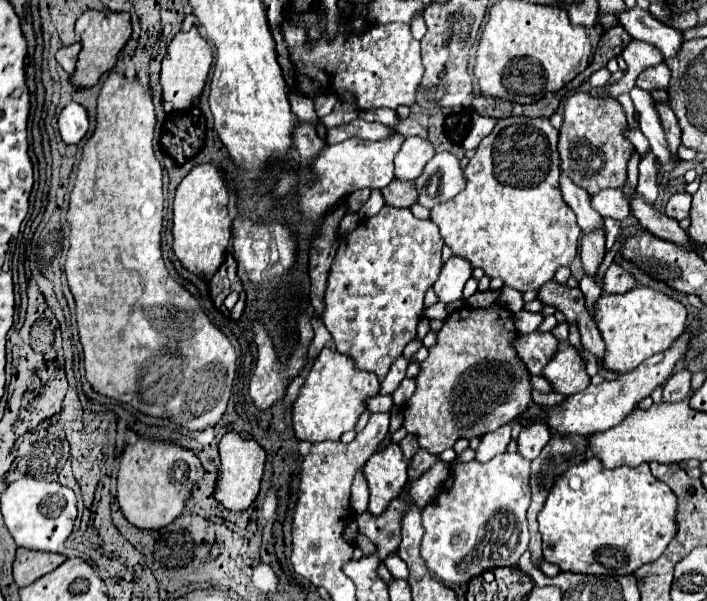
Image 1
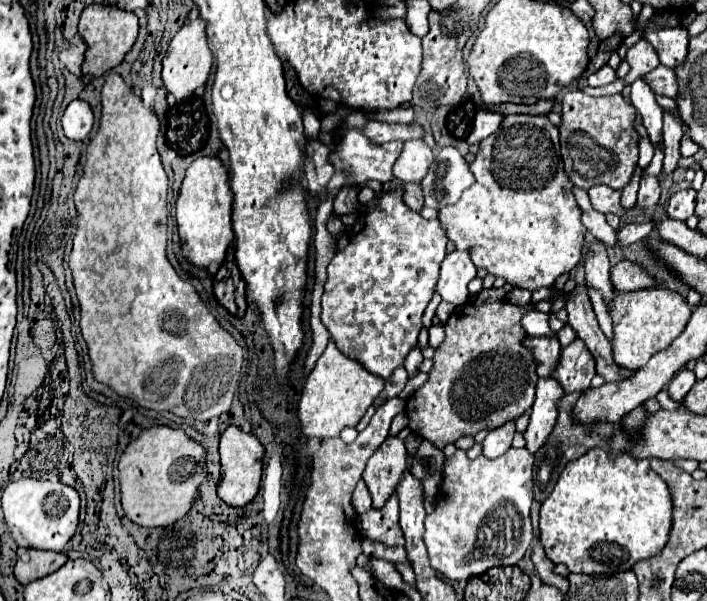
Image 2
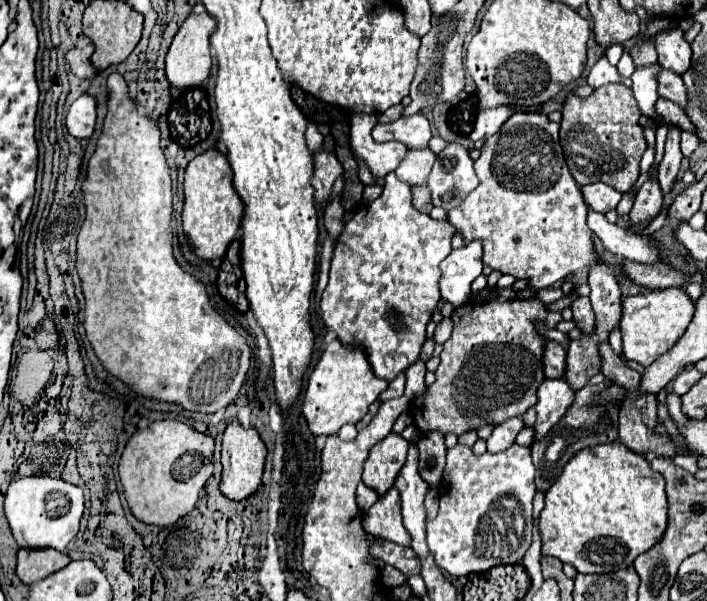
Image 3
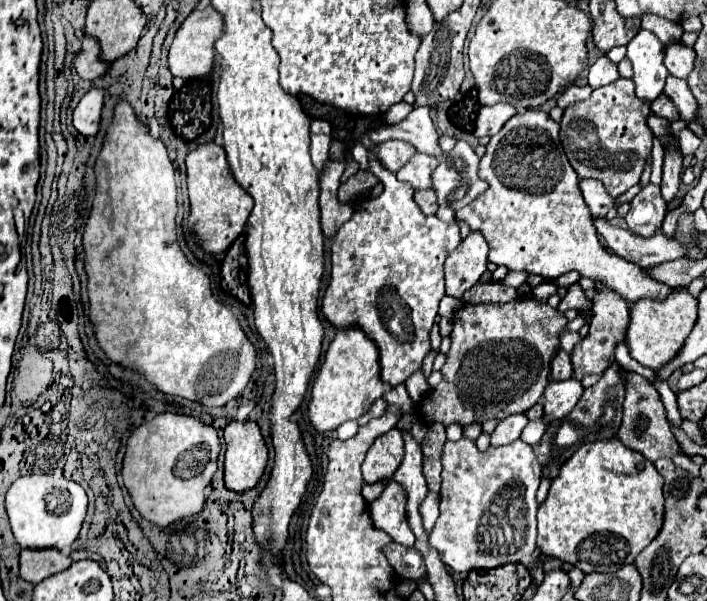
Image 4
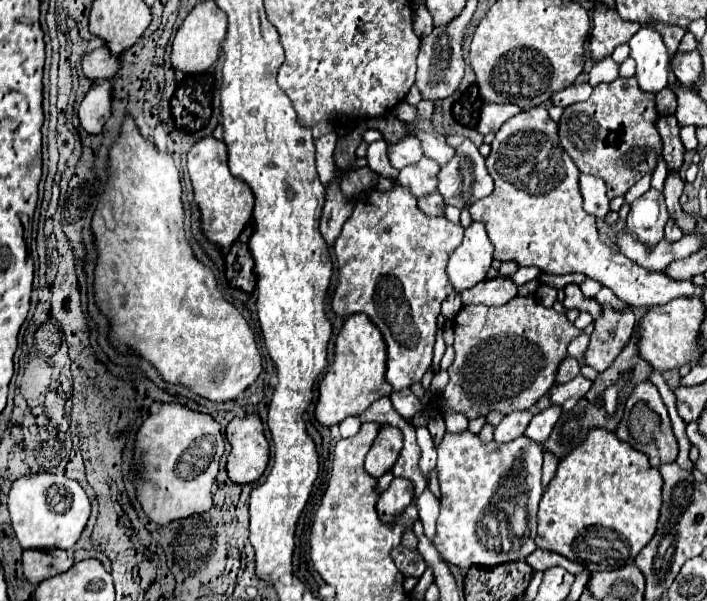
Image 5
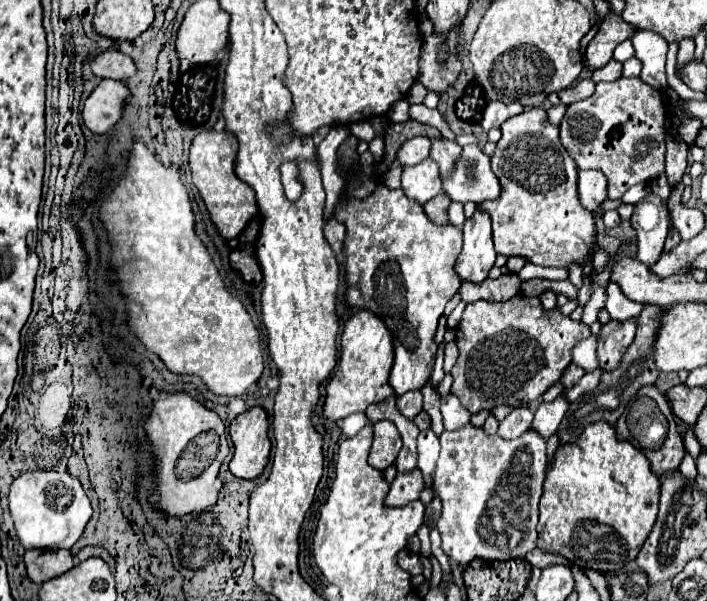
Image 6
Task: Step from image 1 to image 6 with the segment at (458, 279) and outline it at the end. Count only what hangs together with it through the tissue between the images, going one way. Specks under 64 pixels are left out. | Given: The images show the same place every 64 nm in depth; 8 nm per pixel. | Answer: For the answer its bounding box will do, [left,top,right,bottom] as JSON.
[456,210,496,284]

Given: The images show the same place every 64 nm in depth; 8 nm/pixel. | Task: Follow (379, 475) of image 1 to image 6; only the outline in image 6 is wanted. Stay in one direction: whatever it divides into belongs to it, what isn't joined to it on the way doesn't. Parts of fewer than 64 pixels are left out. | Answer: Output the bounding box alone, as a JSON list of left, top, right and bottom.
[368,420,402,470]

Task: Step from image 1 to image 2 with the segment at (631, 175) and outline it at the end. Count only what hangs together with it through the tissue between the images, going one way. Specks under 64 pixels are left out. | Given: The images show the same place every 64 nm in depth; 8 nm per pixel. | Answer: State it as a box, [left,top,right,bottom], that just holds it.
[622,166,642,210]

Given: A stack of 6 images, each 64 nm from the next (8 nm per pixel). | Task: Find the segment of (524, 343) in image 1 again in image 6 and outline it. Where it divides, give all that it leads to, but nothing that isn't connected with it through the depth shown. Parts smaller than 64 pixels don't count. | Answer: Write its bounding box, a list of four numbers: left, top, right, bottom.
[560,364,584,388]

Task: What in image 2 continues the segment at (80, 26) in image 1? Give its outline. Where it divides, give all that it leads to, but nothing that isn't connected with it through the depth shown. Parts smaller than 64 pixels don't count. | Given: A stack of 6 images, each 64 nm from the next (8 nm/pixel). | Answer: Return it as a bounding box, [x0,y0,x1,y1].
[78,4,138,78]

